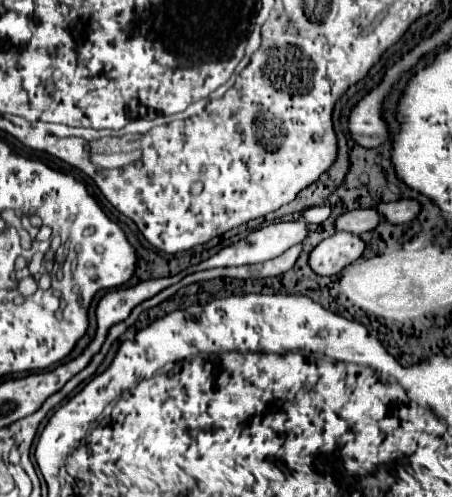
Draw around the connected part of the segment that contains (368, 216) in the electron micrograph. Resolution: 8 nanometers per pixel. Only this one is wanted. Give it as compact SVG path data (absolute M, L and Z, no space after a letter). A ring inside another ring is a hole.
M358 209L358 211L348 211L340 217L336 217L334 227L336 227L336 231L348 231L348 233L360 235L360 233L374 229L380 221L382 221L382 217L374 209Z

